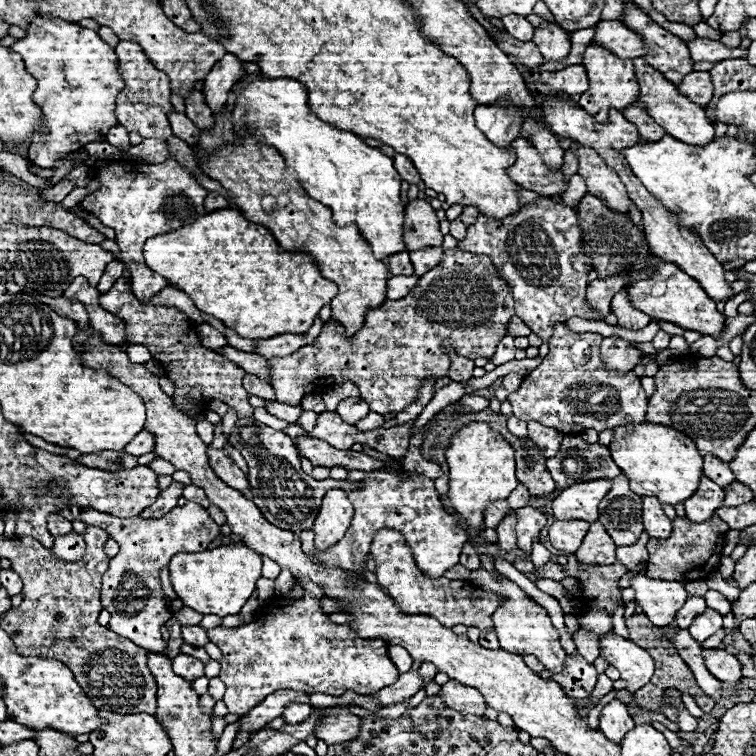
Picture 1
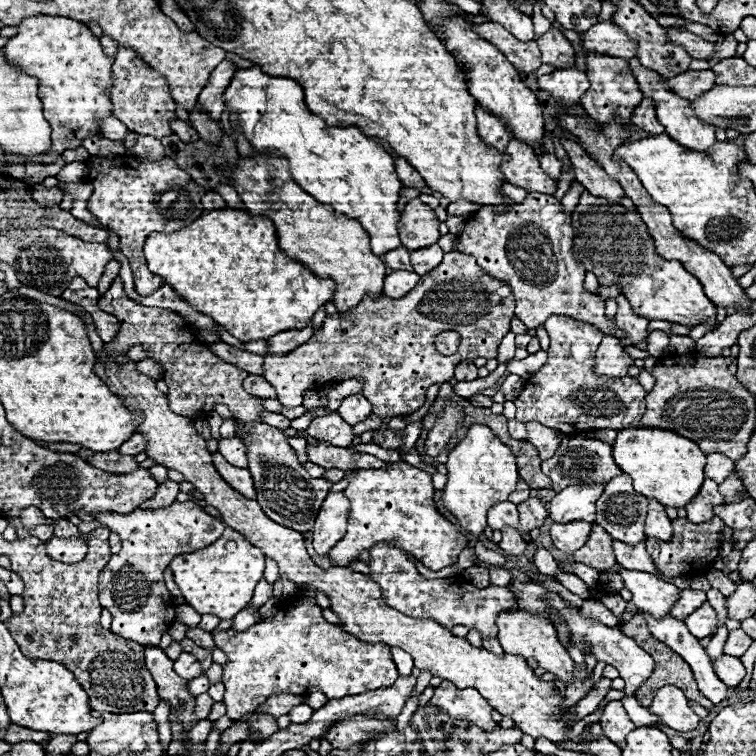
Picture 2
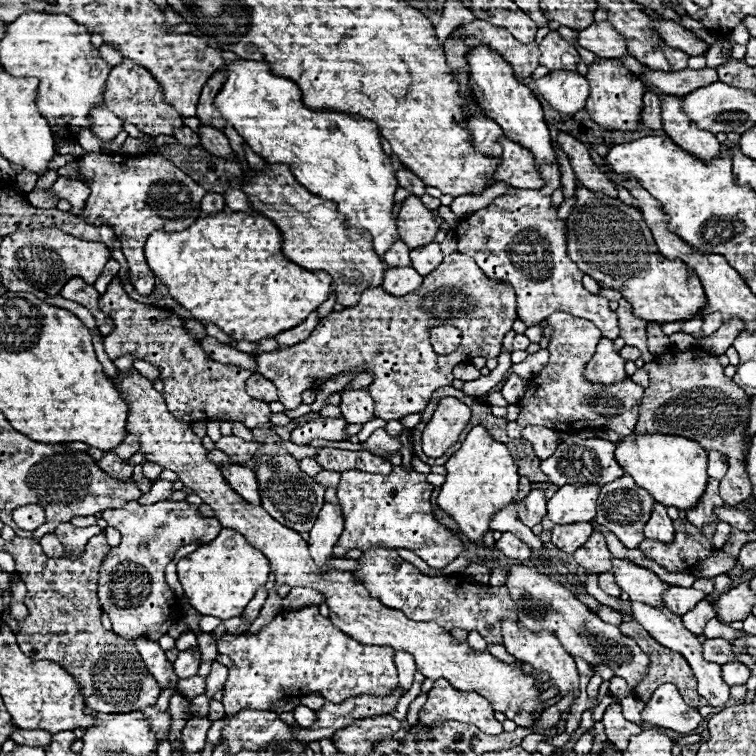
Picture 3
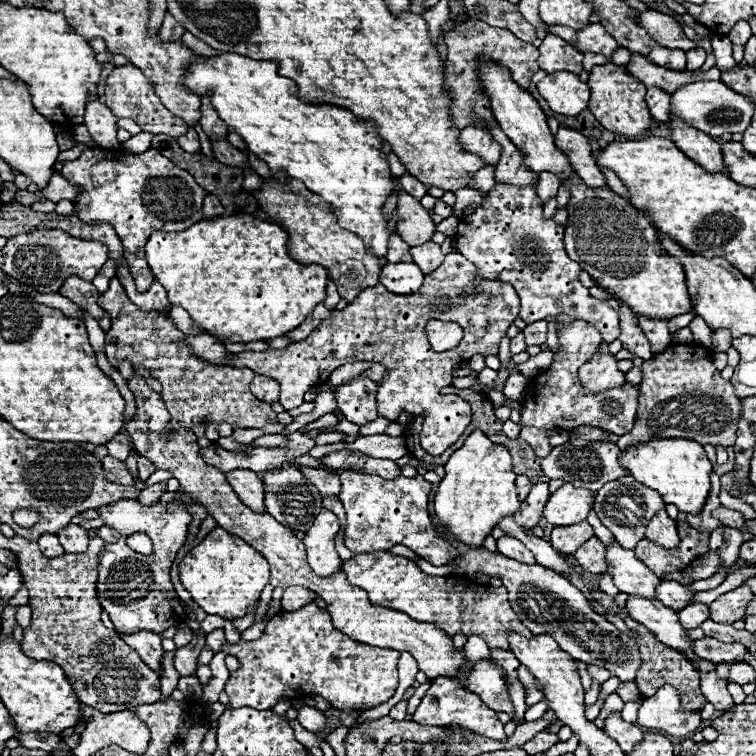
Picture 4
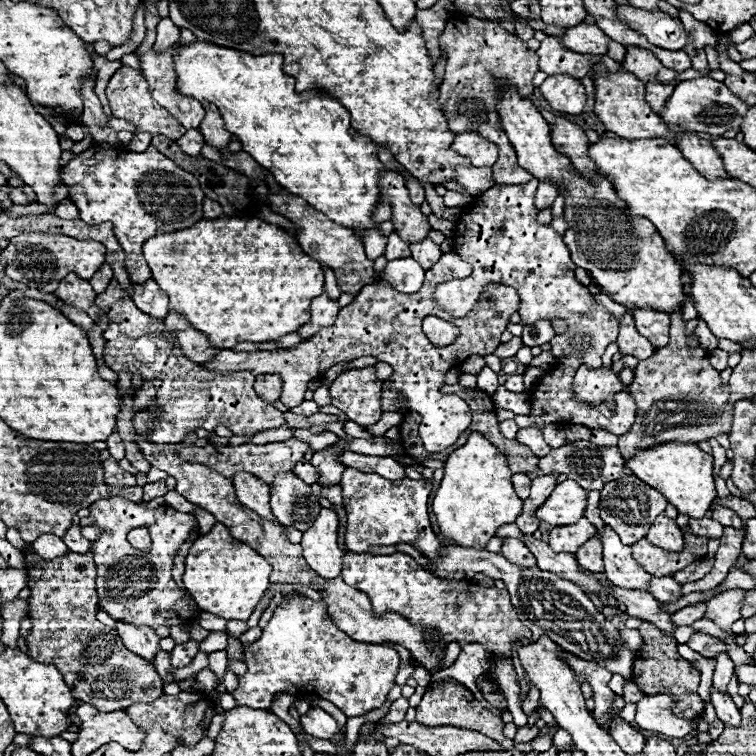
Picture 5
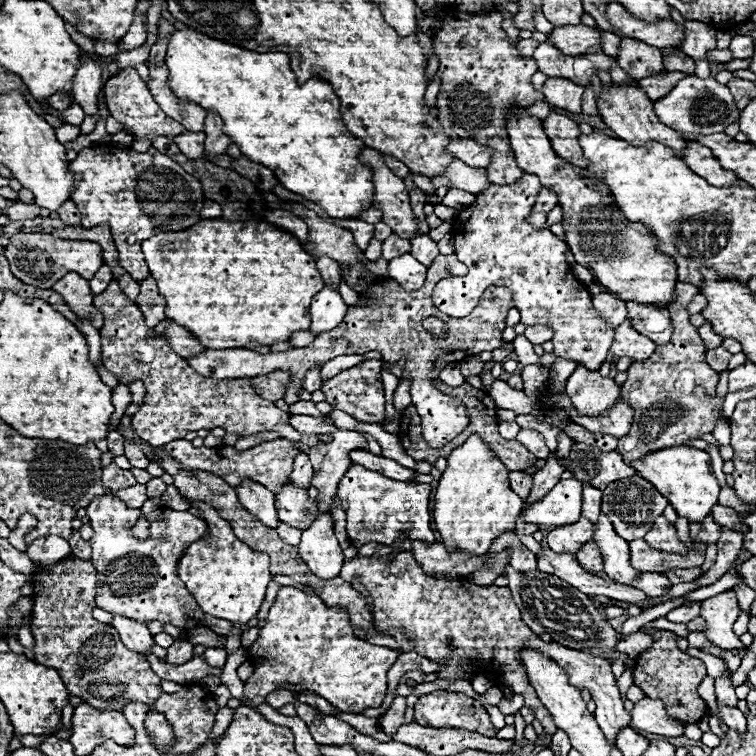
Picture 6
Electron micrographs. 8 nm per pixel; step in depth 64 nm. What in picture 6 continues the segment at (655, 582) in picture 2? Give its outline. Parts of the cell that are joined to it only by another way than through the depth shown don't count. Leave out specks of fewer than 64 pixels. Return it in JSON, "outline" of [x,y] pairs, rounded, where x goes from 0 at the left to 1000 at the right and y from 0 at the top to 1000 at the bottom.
{"outline":[[[802,680],[791,683],[791,690],[786,693],[788,704],[786,704],[786,717],[794,725],[794,733],[799,738],[799,754],[802,759],[823,772],[831,772],[831,767],[847,762],[844,754],[839,754],[833,749],[833,735],[831,735],[831,717],[823,714]]]}

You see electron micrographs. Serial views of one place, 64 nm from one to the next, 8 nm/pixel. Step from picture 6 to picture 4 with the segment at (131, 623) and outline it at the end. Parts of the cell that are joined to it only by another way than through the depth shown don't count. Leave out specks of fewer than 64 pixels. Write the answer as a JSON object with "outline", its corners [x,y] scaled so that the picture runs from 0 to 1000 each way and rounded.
{"outline":[[[190,833],[190,836],[161,839],[161,847],[164,847],[172,857],[177,857],[177,860],[185,865],[185,870],[188,870],[201,886],[212,889],[212,870],[214,870],[217,860],[214,860],[214,852],[212,852],[214,844],[212,844],[209,839]]]}

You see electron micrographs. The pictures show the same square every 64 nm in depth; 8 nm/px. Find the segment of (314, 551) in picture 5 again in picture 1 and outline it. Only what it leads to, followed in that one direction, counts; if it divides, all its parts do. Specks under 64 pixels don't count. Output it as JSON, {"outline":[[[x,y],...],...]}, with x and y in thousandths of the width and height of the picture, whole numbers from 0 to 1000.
{"outline":[[[450,646],[434,648],[415,690],[415,722],[421,728],[431,728],[444,720],[458,706],[466,680],[468,675],[458,651]]]}

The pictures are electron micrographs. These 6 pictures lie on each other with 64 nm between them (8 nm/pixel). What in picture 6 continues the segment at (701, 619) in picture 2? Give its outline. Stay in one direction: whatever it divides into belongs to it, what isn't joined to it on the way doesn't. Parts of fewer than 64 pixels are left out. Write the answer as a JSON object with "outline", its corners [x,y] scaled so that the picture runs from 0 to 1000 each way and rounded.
{"outline":[[[907,796],[892,807],[886,807],[881,812],[881,820],[892,823],[892,825],[907,825],[913,823],[915,817],[921,817],[926,812],[926,799],[923,796]]]}

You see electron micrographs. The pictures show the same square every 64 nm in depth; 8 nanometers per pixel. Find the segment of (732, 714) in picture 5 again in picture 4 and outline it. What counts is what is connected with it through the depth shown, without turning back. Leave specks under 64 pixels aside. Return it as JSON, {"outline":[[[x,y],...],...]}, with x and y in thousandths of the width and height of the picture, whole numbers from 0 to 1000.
{"outline":[[[947,889],[926,892],[926,910],[929,910],[929,918],[934,921],[934,926],[939,931],[944,931],[944,937],[952,944],[971,939],[971,926],[968,926],[966,915],[960,913],[960,902],[952,902],[947,897]]]}

